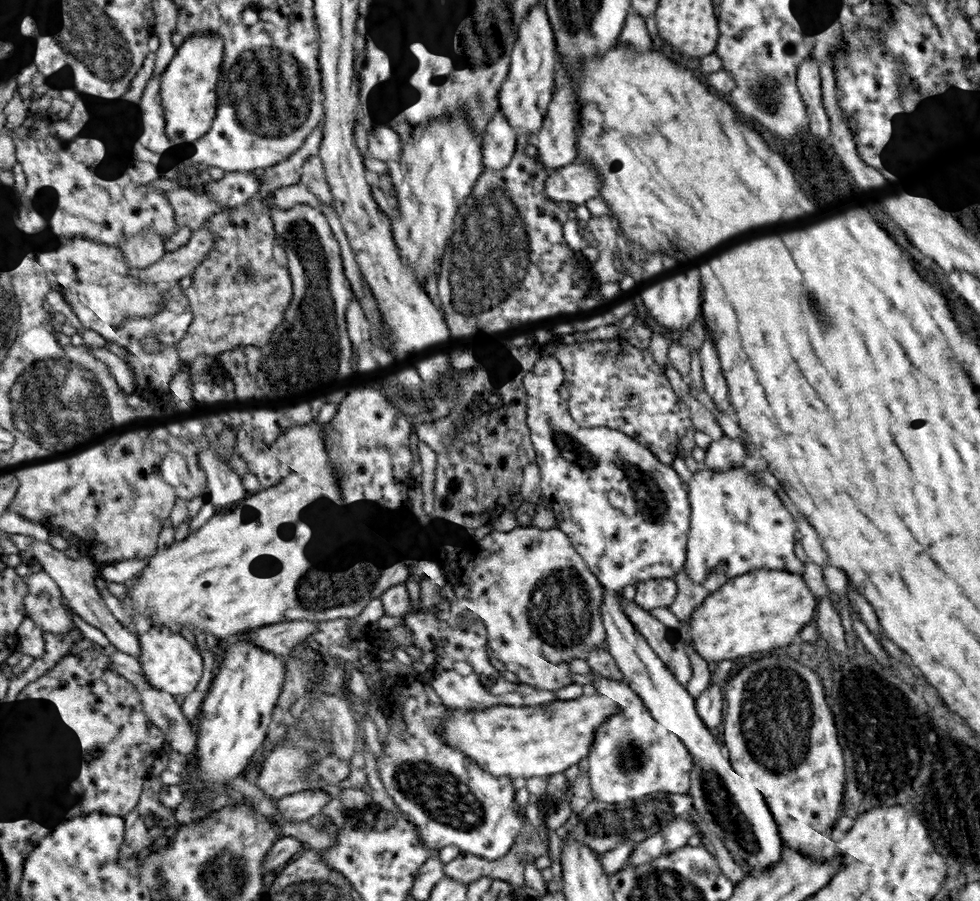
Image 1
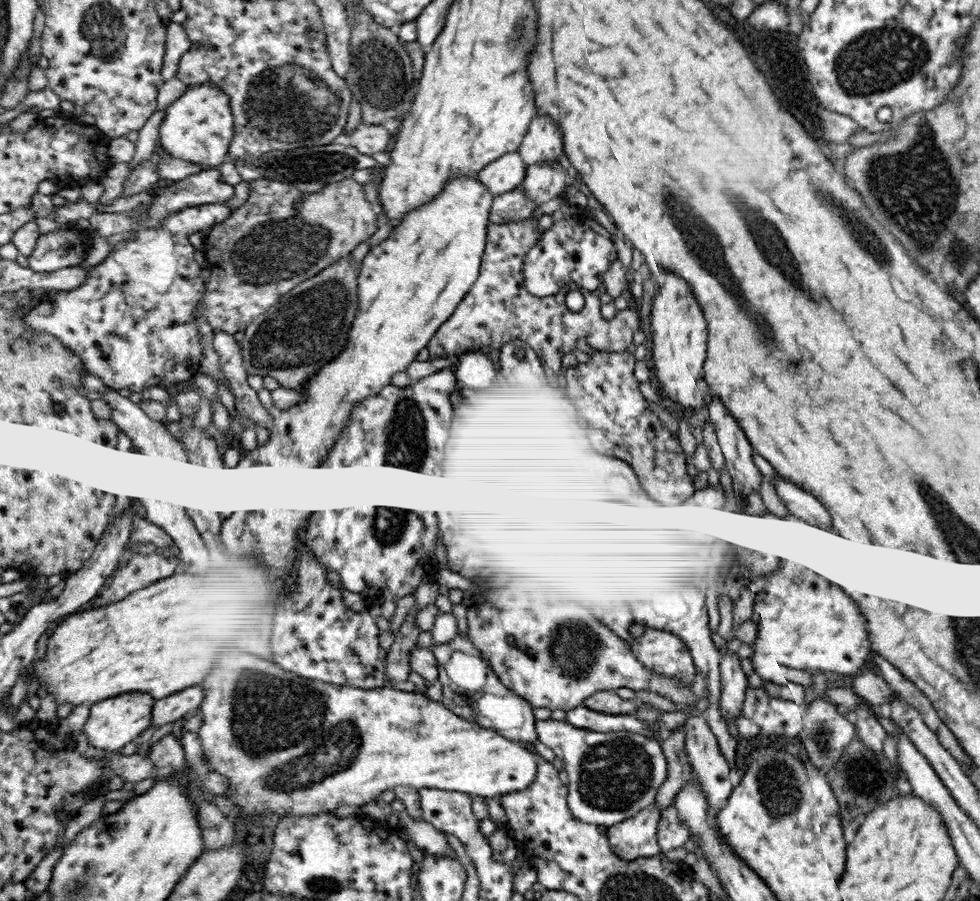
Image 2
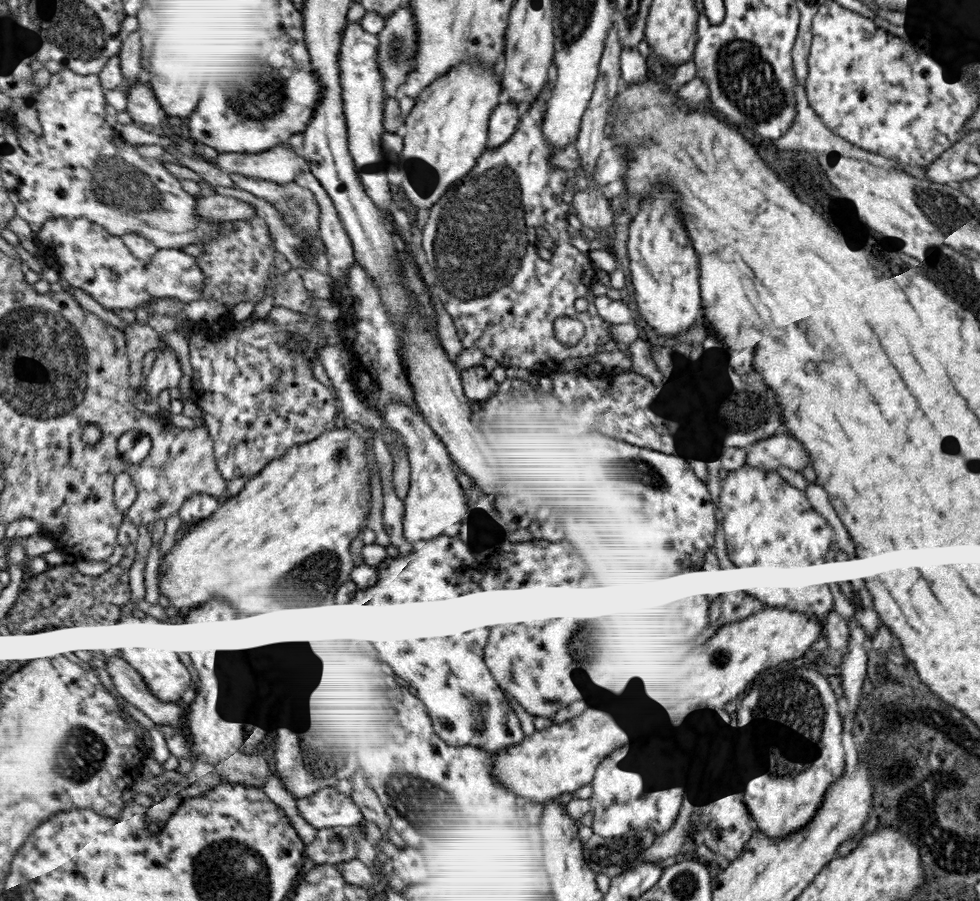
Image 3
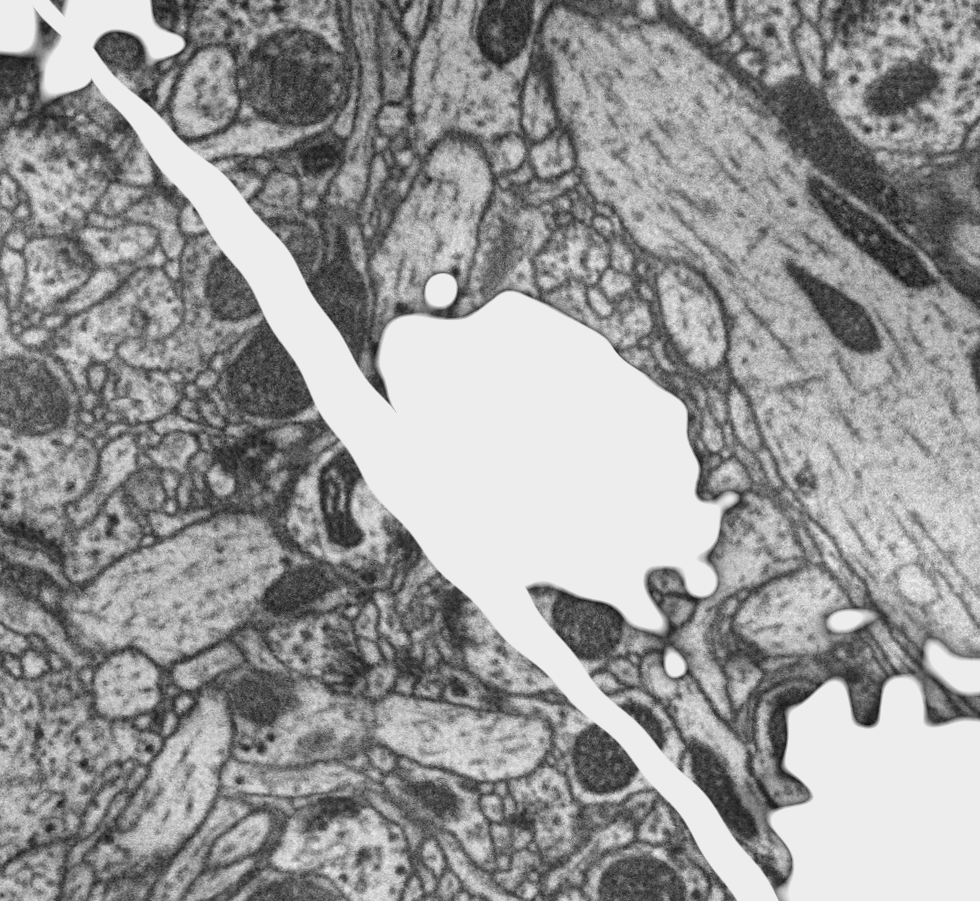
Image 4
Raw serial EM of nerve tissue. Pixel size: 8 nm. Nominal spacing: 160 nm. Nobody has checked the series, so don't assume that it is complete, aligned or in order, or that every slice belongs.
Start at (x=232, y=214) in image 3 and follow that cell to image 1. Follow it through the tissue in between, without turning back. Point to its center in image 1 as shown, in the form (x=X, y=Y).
(x=174, y=267)

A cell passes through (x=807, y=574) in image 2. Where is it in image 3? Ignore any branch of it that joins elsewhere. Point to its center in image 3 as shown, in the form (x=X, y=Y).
(x=724, y=667)

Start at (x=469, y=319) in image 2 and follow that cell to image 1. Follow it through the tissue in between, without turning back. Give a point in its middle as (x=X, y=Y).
(x=509, y=289)

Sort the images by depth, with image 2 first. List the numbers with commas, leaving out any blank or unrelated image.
2, 4, 1, 3

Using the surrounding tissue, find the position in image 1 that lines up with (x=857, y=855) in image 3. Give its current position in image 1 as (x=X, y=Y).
(x=854, y=845)

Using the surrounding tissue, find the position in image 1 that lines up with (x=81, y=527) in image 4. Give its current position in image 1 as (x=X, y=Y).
(x=105, y=519)

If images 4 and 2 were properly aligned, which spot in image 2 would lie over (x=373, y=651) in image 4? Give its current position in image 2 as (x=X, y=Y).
(x=389, y=659)

